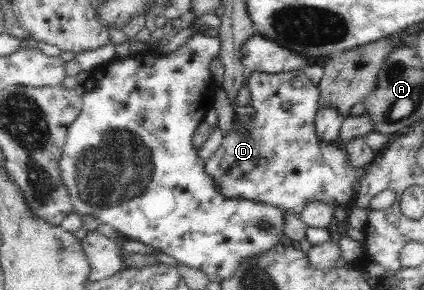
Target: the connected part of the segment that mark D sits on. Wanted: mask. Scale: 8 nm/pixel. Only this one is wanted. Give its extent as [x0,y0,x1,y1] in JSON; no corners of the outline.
[204,70,367,216]

